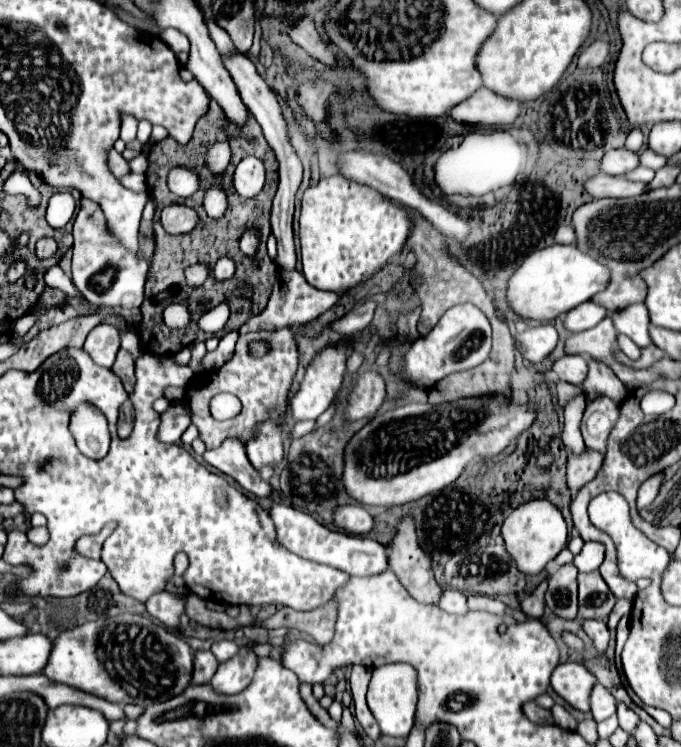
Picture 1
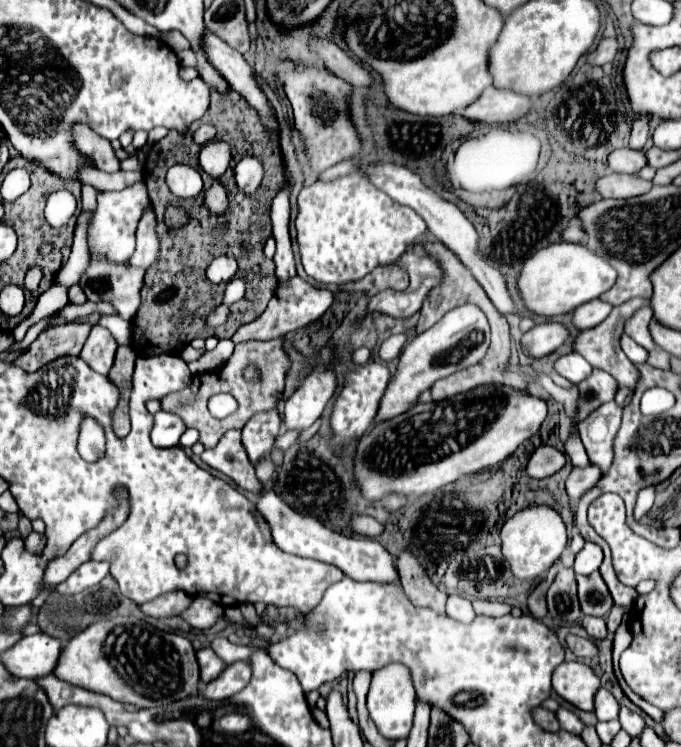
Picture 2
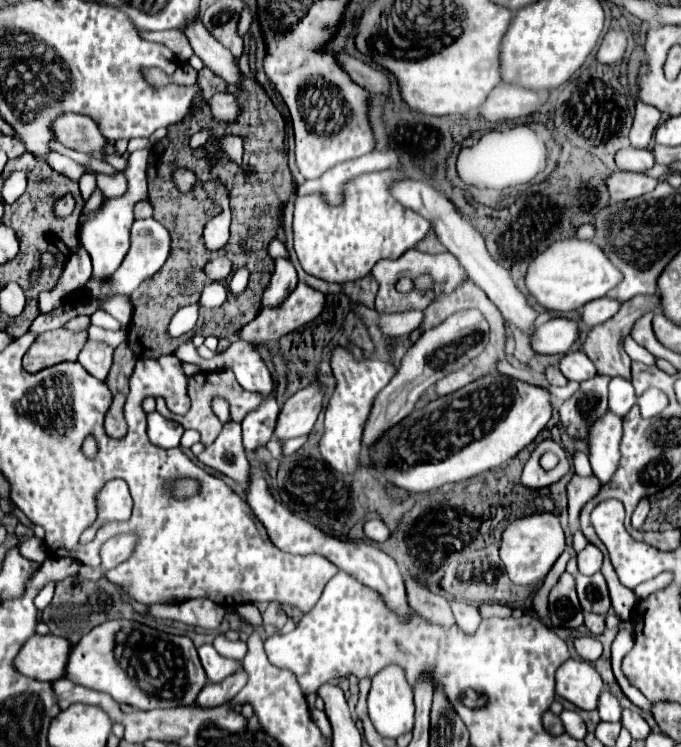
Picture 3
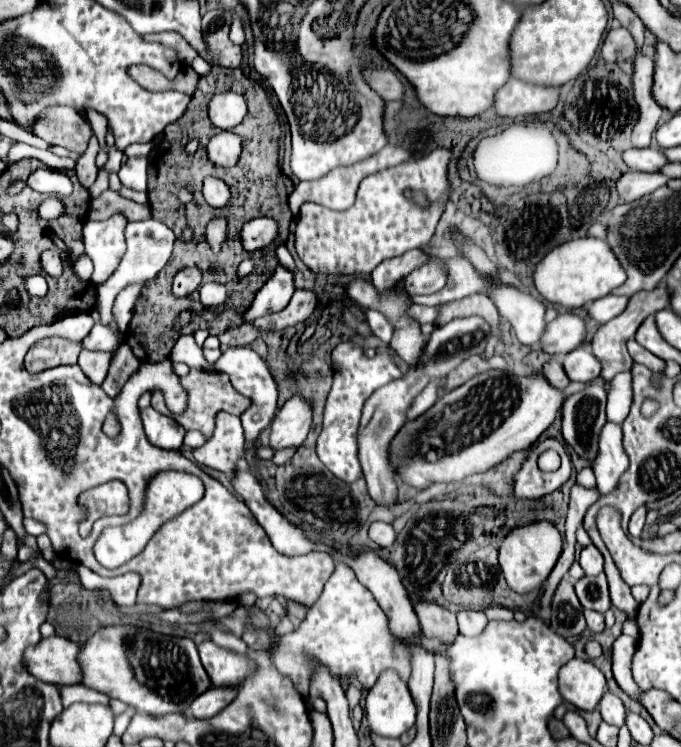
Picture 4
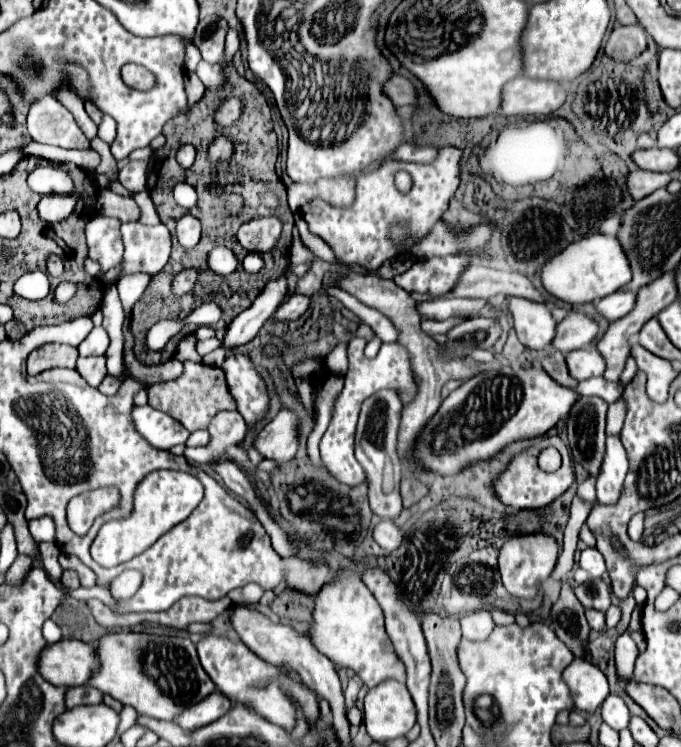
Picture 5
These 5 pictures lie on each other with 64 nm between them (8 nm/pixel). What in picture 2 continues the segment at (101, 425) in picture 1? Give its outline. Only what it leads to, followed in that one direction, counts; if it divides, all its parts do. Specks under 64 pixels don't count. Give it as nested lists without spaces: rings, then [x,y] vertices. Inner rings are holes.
[[[84,416],[80,422],[80,436],[78,436],[78,452],[84,460],[96,462],[106,452],[106,436],[104,426],[90,416]]]

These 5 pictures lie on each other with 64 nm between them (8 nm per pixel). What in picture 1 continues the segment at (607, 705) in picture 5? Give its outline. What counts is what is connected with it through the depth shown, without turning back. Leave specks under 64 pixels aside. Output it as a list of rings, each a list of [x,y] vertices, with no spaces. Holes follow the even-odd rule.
[[[596,684],[592,688],[590,712],[592,712],[592,718],[596,722],[602,722],[602,720],[610,718],[612,714],[616,714],[616,700],[614,700],[614,696],[602,684]]]

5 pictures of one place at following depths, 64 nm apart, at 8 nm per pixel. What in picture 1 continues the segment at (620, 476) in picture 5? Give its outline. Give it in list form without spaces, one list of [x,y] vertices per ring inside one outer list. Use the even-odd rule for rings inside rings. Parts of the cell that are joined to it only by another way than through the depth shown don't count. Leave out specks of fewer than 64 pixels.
[[[596,396],[594,400],[586,400],[586,410],[582,418],[582,436],[586,446],[606,452],[606,438],[612,430],[612,424],[618,416],[618,404],[606,396]]]

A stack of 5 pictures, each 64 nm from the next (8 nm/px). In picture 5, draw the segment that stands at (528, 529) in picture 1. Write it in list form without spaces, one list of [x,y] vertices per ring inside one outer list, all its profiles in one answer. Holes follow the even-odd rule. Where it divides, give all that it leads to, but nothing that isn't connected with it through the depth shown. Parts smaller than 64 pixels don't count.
[[[534,532],[534,534],[512,536],[500,548],[498,566],[500,566],[500,574],[502,574],[502,582],[504,582],[506,590],[516,598],[530,600],[538,594],[540,582],[552,574],[556,560],[558,560],[558,542],[554,540],[554,536],[544,534],[544,532]]]

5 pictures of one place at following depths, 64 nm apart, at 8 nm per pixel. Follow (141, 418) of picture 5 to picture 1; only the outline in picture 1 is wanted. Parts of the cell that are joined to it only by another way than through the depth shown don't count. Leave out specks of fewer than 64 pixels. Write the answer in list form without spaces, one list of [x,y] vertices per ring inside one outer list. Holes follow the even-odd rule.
[[[172,402],[170,408],[162,414],[162,424],[160,424],[160,440],[168,444],[178,444],[182,432],[190,424],[190,406],[184,402]]]

